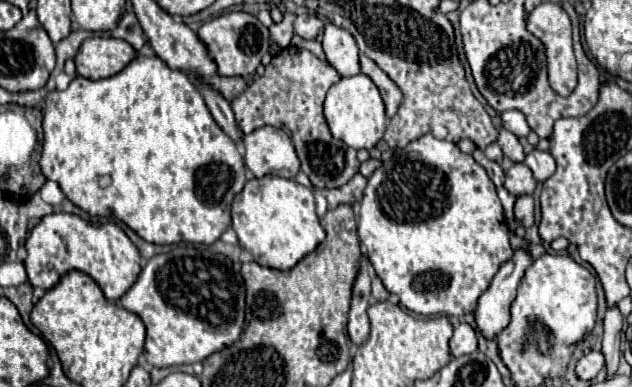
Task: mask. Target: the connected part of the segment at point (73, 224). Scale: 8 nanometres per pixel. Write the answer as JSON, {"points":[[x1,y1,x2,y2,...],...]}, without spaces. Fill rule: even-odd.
{"points":[[52,213,42,217,38,225,28,233,24,247,28,253,24,267,28,273,28,283,34,289,40,287,48,291,58,285,66,273,78,269,98,283,110,303,116,303,132,287,140,273,140,253,116,223,94,227,78,215]]}

